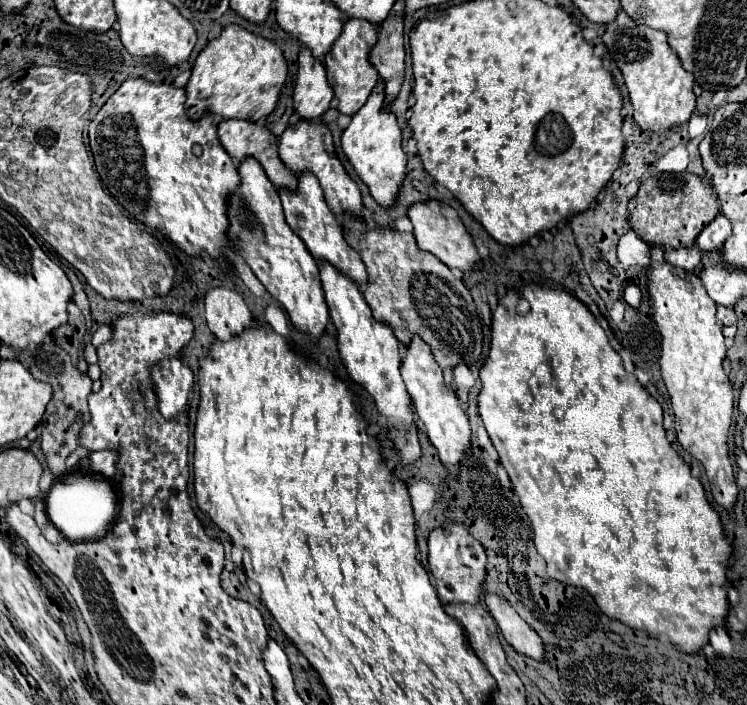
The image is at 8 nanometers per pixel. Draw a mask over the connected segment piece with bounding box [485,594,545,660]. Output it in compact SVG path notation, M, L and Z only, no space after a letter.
M485 594L485 606L491 612L495 624L499 626L503 638L521 654L531 656L535 660L543 660L545 658L545 650L541 644L541 638L533 632L533 628L529 628L529 624L525 624L517 612L511 608L511 604L497 596L497 594Z

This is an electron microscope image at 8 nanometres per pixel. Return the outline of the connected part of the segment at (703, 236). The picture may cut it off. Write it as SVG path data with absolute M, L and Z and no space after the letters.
M719 214L709 226L703 228L703 232L697 236L697 242L695 242L695 244L697 244L701 250L711 252L711 250L723 248L725 240L727 240L729 236L731 236L731 224L729 224L729 220L727 220L723 214Z

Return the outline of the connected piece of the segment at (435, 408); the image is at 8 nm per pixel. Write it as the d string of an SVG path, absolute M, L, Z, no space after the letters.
M413 336L411 344L407 348L407 354L405 354L403 366L401 366L401 376L403 376L403 382L405 382L407 390L411 392L415 412L427 428L427 436L429 436L431 444L435 446L435 450L439 454L439 460L443 462L443 466L447 468L449 474L457 474L463 454L471 448L469 420L467 420L465 412L461 410L453 388L443 380L443 370L433 360L433 354L429 352L429 346L419 336Z

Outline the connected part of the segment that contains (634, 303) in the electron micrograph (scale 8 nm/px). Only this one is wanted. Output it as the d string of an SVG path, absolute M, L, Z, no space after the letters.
M627 284L627 286L625 286L623 302L625 302L627 306L631 306L631 308L637 308L637 306L639 306L639 302L641 302L641 292L639 292L639 288L637 288L635 284Z

